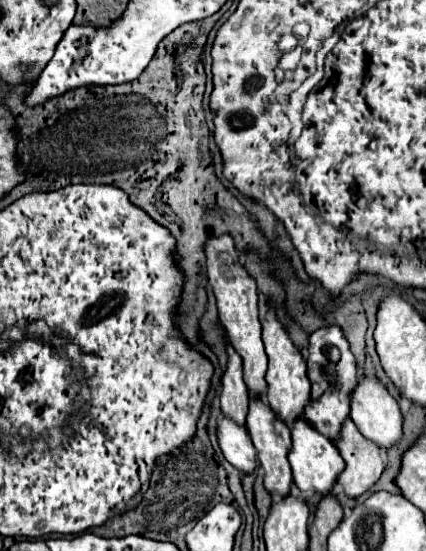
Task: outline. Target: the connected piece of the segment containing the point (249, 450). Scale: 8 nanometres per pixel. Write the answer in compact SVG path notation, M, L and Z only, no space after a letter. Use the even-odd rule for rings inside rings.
M219 418L217 422L217 440L223 456L243 474L249 474L257 466L255 446L249 438L245 426L233 422L231 418Z

